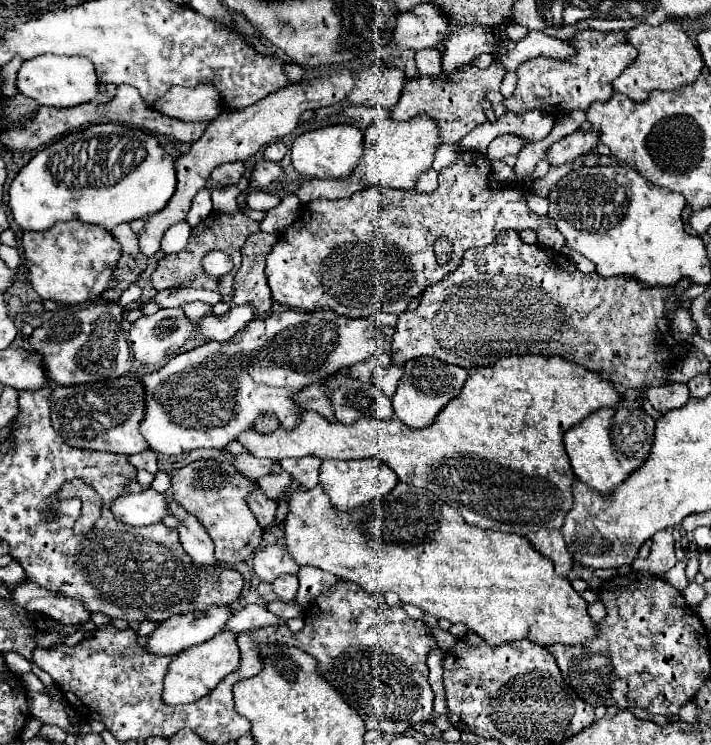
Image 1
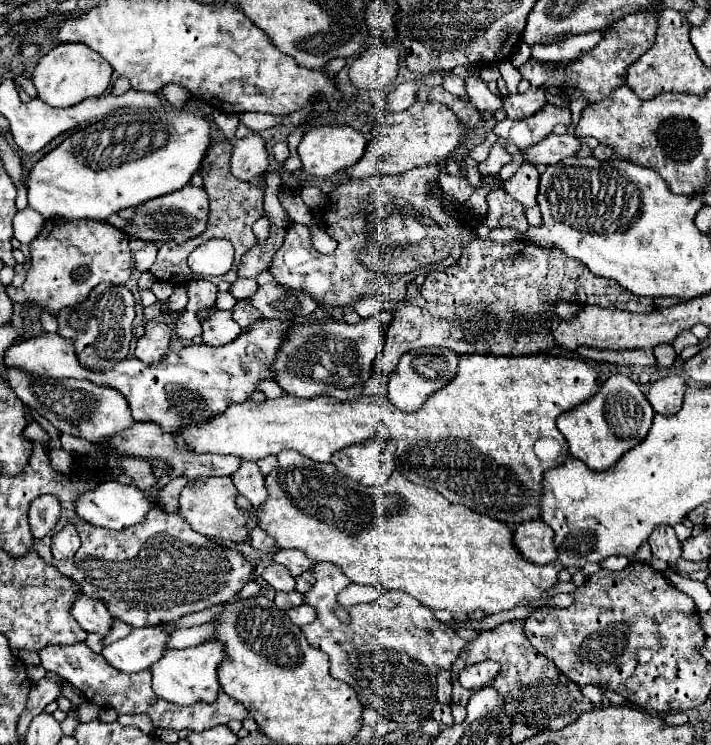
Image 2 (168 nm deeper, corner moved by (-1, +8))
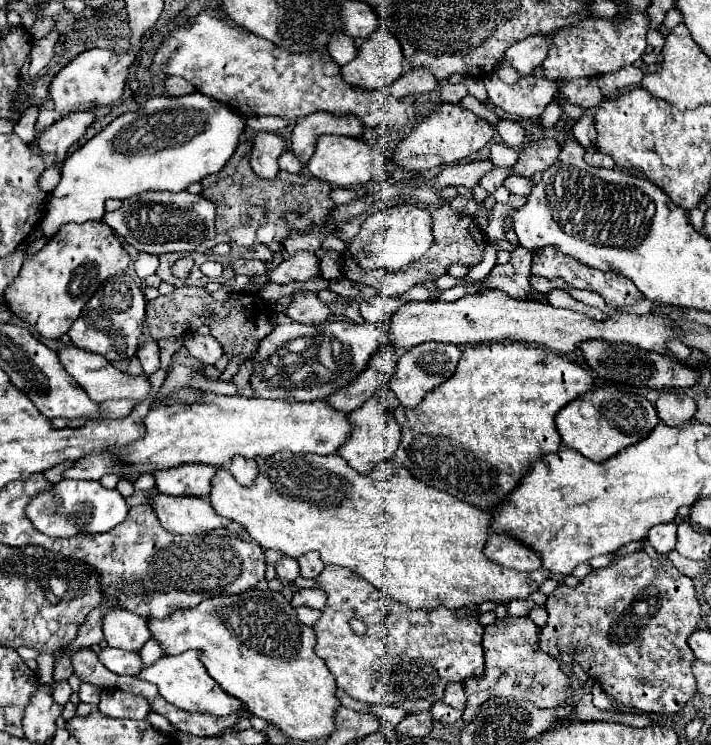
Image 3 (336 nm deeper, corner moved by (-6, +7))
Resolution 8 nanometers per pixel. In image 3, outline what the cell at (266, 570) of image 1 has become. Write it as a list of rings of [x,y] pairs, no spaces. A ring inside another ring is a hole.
[[[309,552],[309,554],[301,556],[301,558],[297,558],[297,562],[301,566],[301,576],[303,578],[317,578],[325,568],[325,564],[321,562],[317,552]]]

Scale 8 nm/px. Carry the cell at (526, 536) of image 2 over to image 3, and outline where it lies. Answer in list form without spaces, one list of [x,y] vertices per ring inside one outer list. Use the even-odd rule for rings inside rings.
[[[489,534],[483,552],[485,558],[489,558],[491,562],[517,572],[531,572],[541,568],[541,562],[537,554],[533,554],[533,550],[521,546],[521,542],[517,542],[515,538],[507,538],[501,534]]]

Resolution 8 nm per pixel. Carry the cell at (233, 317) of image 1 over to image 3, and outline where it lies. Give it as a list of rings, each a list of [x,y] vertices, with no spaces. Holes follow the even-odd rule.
[[[189,334],[189,338],[183,338],[183,346],[191,352],[191,356],[195,356],[199,360],[199,364],[203,368],[213,366],[223,356],[223,350],[213,336]]]

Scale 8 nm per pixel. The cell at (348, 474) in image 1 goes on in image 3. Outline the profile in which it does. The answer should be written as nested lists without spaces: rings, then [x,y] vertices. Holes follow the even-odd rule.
[[[381,386],[379,390],[381,392],[377,392],[373,398],[369,398],[359,410],[353,410],[347,416],[349,422],[353,424],[353,432],[349,434],[349,440],[345,440],[345,444],[337,450],[337,454],[341,458],[345,458],[345,462],[359,474],[369,474],[369,470],[373,470],[373,466],[377,466],[377,462],[393,458],[395,450],[401,442],[401,426],[393,418],[393,412],[399,406],[399,400],[389,386]]]

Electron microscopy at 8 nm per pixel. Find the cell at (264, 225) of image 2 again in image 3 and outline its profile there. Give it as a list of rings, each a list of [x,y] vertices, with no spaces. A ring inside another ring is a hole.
[[[295,292],[295,300],[287,308],[287,316],[301,324],[319,326],[329,320],[331,310],[317,298],[315,292]]]

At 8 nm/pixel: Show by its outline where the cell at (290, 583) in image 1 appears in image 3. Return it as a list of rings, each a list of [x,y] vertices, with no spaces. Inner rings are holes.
[[[283,556],[283,558],[275,564],[275,570],[277,570],[277,578],[279,578],[279,580],[293,582],[293,580],[299,576],[299,564],[297,564],[295,558]]]

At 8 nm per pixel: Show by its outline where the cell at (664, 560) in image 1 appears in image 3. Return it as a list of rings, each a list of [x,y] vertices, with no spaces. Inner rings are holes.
[[[675,522],[657,524],[647,532],[647,540],[659,554],[669,554],[671,550],[675,550],[675,538],[677,538],[675,530],[677,530]]]

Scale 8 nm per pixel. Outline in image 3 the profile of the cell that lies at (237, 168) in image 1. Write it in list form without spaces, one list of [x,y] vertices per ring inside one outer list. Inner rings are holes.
[[[259,132],[255,138],[251,166],[261,178],[275,178],[279,172],[279,156],[287,150],[287,144],[281,136],[273,132]]]

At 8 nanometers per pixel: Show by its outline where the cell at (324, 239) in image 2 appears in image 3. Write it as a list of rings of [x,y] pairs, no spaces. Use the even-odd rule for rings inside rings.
[[[327,252],[321,260],[321,276],[325,280],[337,280],[341,274],[341,252]]]

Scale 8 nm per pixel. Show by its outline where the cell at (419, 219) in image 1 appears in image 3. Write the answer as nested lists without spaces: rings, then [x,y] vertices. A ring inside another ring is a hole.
[[[297,252],[267,274],[273,284],[289,284],[293,280],[313,280],[319,276],[319,258],[309,252]]]

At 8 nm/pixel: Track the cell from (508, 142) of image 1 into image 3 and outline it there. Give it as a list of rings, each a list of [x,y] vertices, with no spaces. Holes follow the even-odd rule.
[[[551,102],[551,104],[545,108],[545,112],[543,112],[543,116],[541,116],[541,126],[543,126],[545,130],[553,128],[553,126],[559,122],[559,118],[561,118],[561,114],[563,114],[563,108],[559,108],[559,106],[561,106],[559,102]]]

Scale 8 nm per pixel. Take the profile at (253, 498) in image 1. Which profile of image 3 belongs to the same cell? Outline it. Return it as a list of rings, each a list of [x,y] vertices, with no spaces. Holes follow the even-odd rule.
[[[233,456],[231,466],[229,466],[231,474],[237,478],[237,482],[241,484],[251,484],[257,476],[257,462],[253,458],[245,458],[245,456]]]

